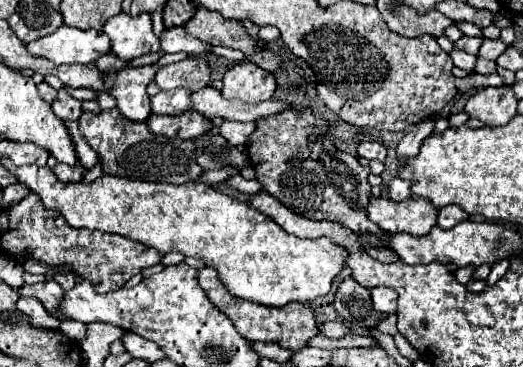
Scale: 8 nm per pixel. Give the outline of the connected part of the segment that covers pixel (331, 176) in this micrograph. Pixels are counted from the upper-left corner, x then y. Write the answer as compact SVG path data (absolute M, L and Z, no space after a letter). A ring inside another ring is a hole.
M311 108L285 110L273 118L255 122L255 132L245 144L249 162L257 172L257 180L265 192L283 206L309 220L329 220L349 226L355 234L385 236L375 222L367 218L371 186L367 182L369 168L363 168L355 156L337 150L327 138L329 122Z

